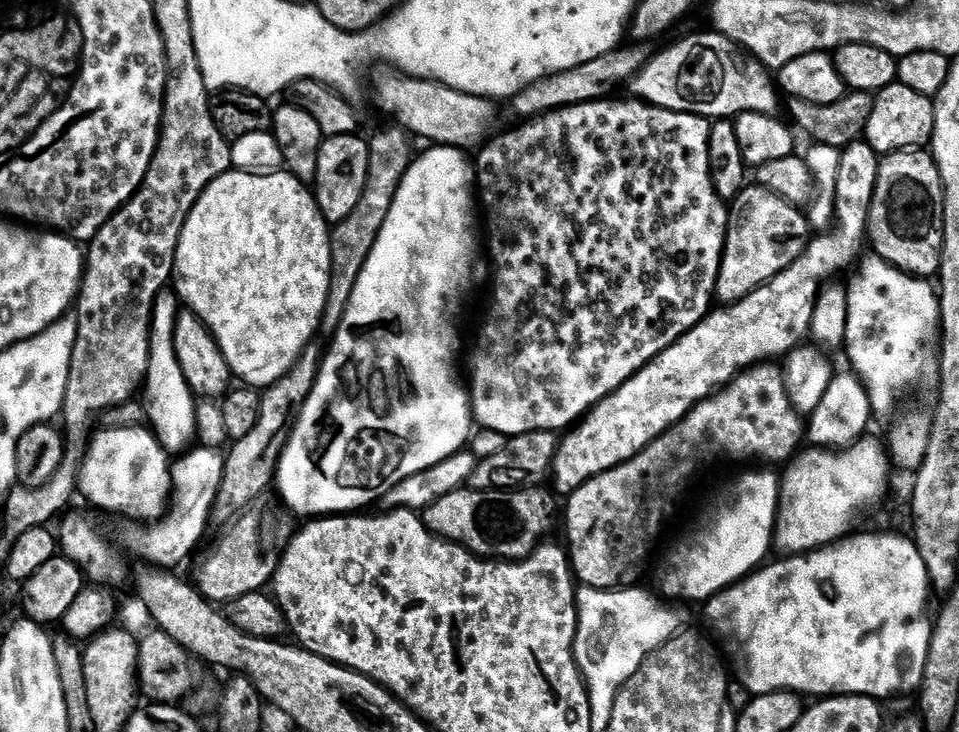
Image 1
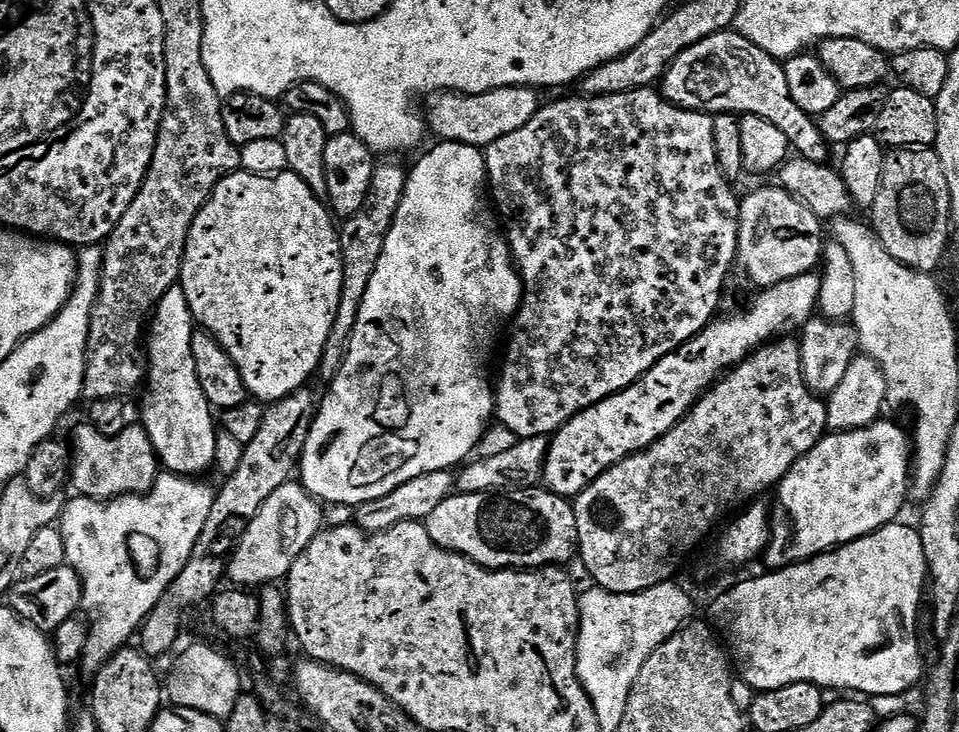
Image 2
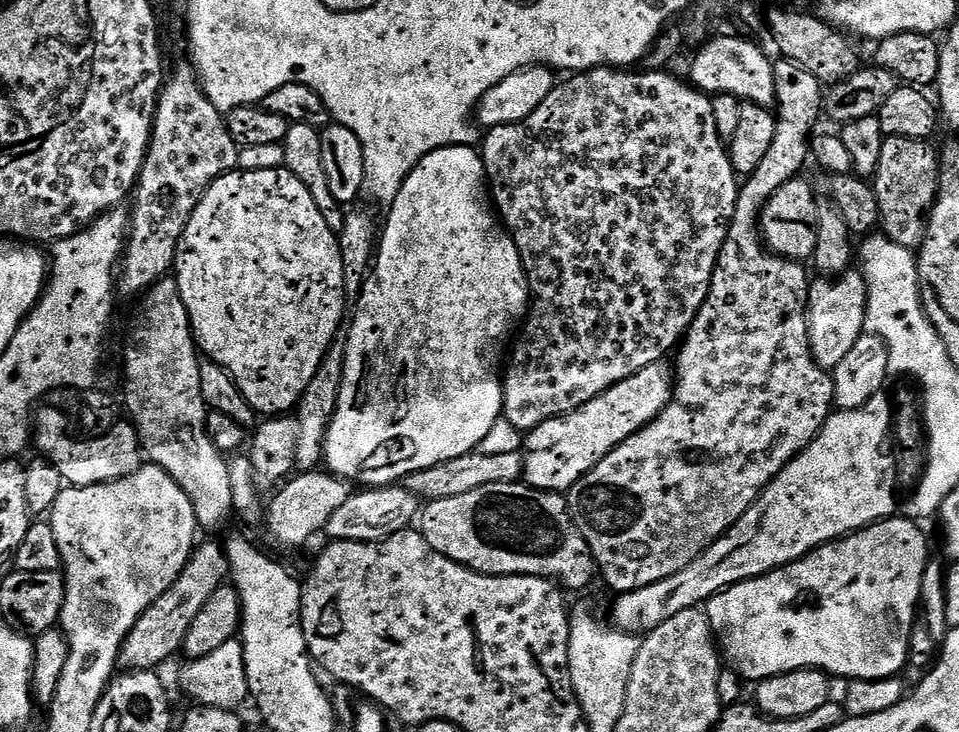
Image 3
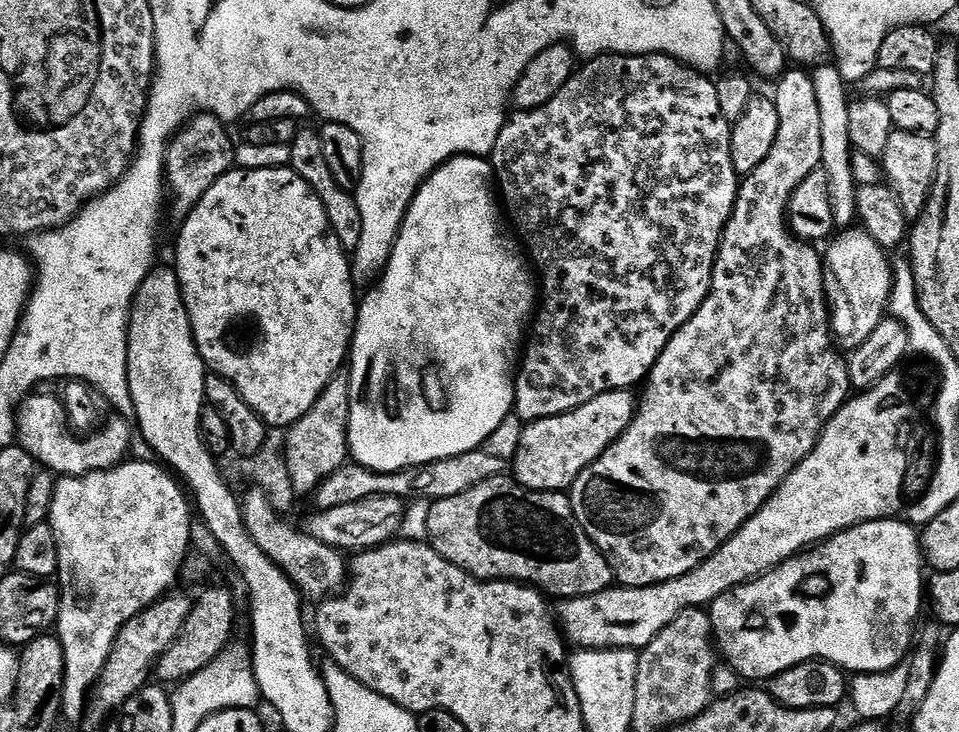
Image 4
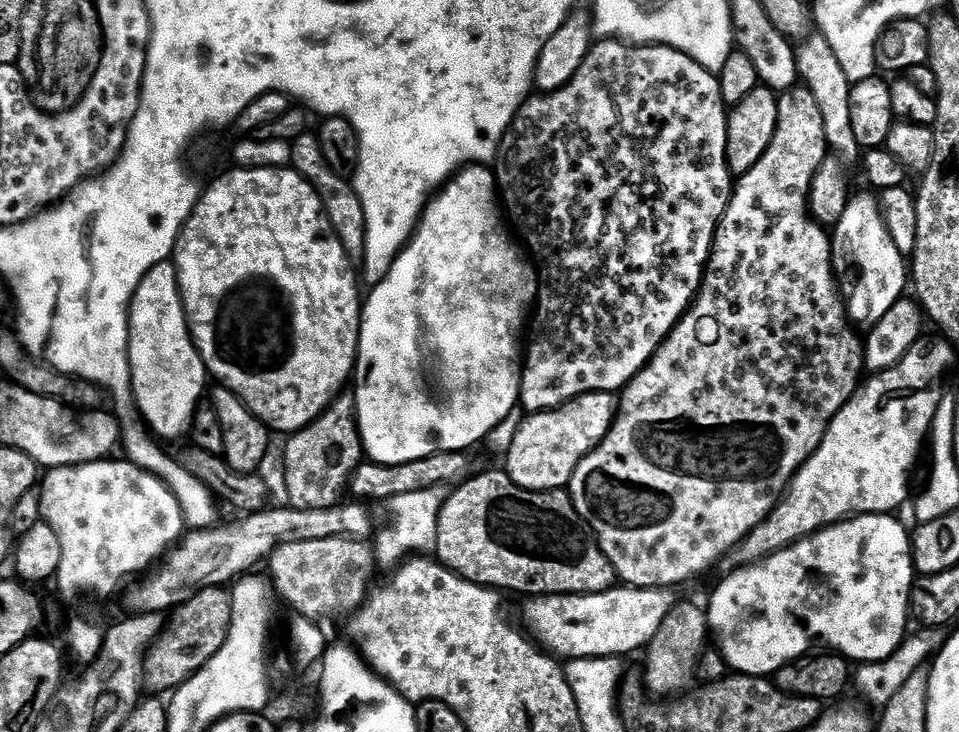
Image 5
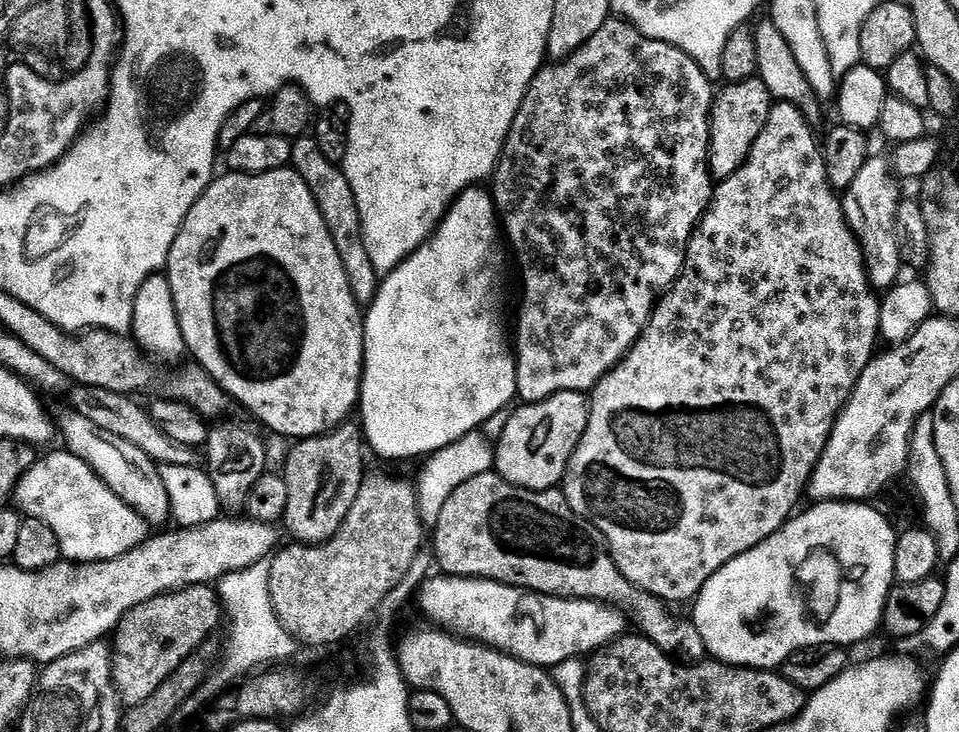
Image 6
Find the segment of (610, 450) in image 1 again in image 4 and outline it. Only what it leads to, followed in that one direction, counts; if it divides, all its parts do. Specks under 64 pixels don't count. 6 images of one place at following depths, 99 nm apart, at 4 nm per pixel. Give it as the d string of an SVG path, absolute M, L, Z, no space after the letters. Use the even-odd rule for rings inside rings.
M628 390L603 392L598 398L578 406L572 412L567 412L561 416L551 416L550 418L531 421L525 427L528 429L520 436L520 444L517 443L515 445L515 479L523 488L528 489L530 492L567 493L571 489L573 482L578 478L578 474L582 474L582 470L589 468L631 426L632 418L638 411L637 397L632 397L632 394Z

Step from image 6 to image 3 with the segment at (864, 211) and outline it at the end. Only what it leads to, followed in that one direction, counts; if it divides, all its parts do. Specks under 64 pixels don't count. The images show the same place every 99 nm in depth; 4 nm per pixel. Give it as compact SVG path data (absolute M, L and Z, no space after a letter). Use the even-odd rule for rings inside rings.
M849 270L835 282L820 283L824 284L813 283L808 290L808 333L812 342L812 356L823 368L835 370L842 358L854 350L854 342L865 335L868 281L863 271Z

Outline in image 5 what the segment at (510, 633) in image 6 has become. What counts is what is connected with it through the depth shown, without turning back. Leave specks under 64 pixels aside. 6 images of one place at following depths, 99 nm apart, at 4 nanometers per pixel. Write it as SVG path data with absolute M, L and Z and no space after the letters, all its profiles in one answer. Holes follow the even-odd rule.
M613 586L606 592L590 592L587 596L533 596L525 599L524 620L528 623L531 639L541 649L560 658L590 660L598 656L624 658L627 652L647 649L652 643L658 626L674 603L667 591L658 588L634 588L631 586Z

